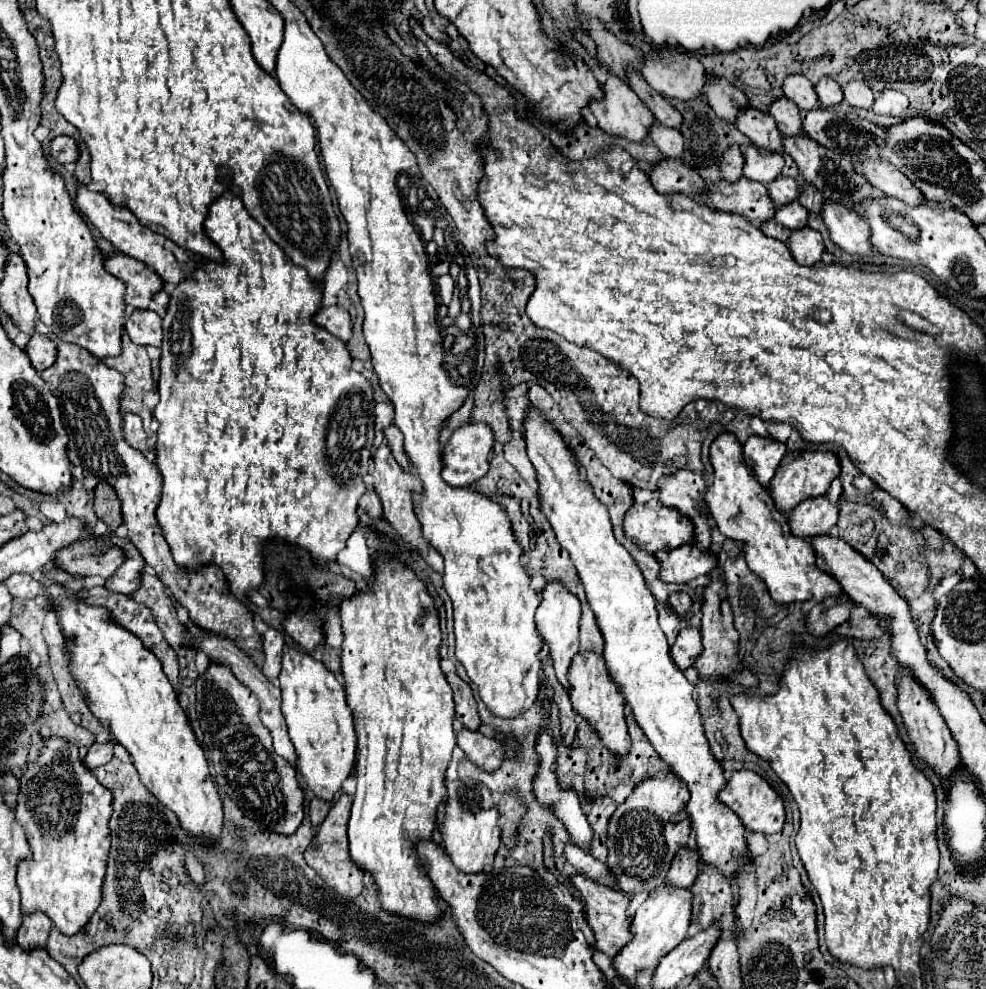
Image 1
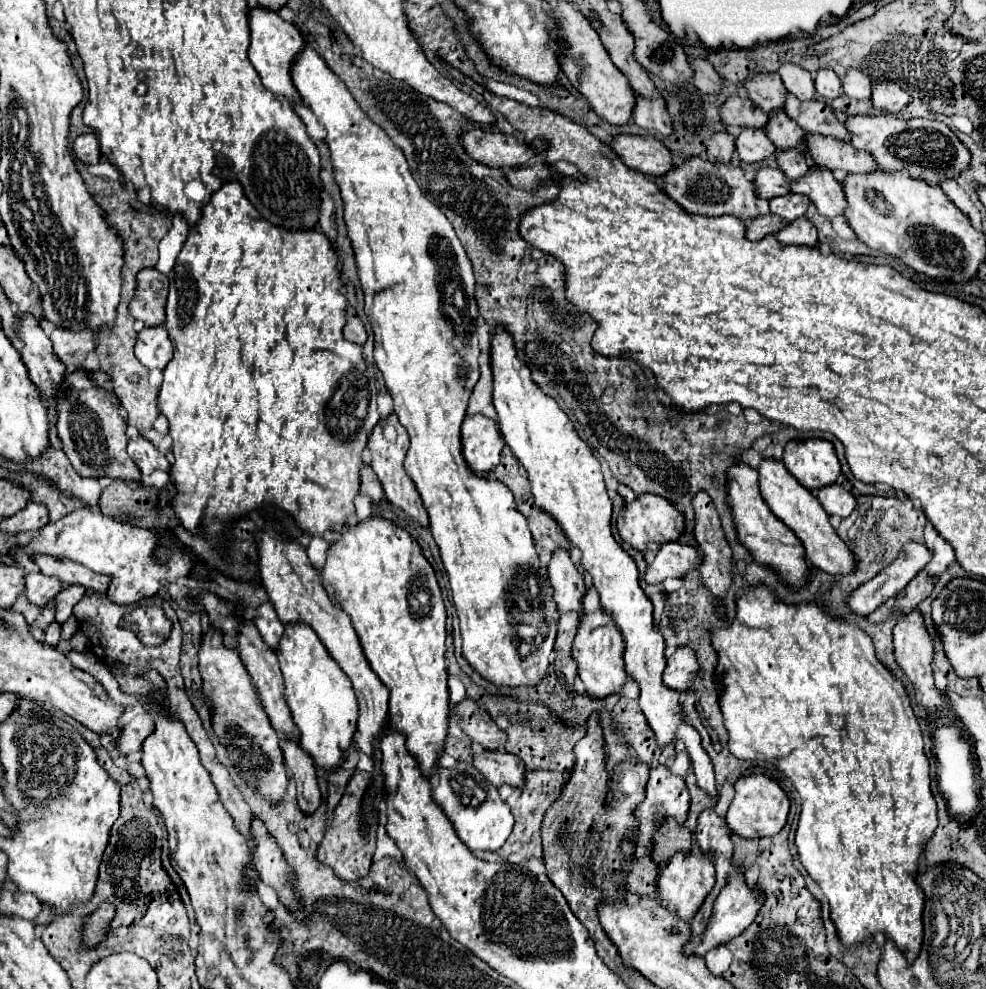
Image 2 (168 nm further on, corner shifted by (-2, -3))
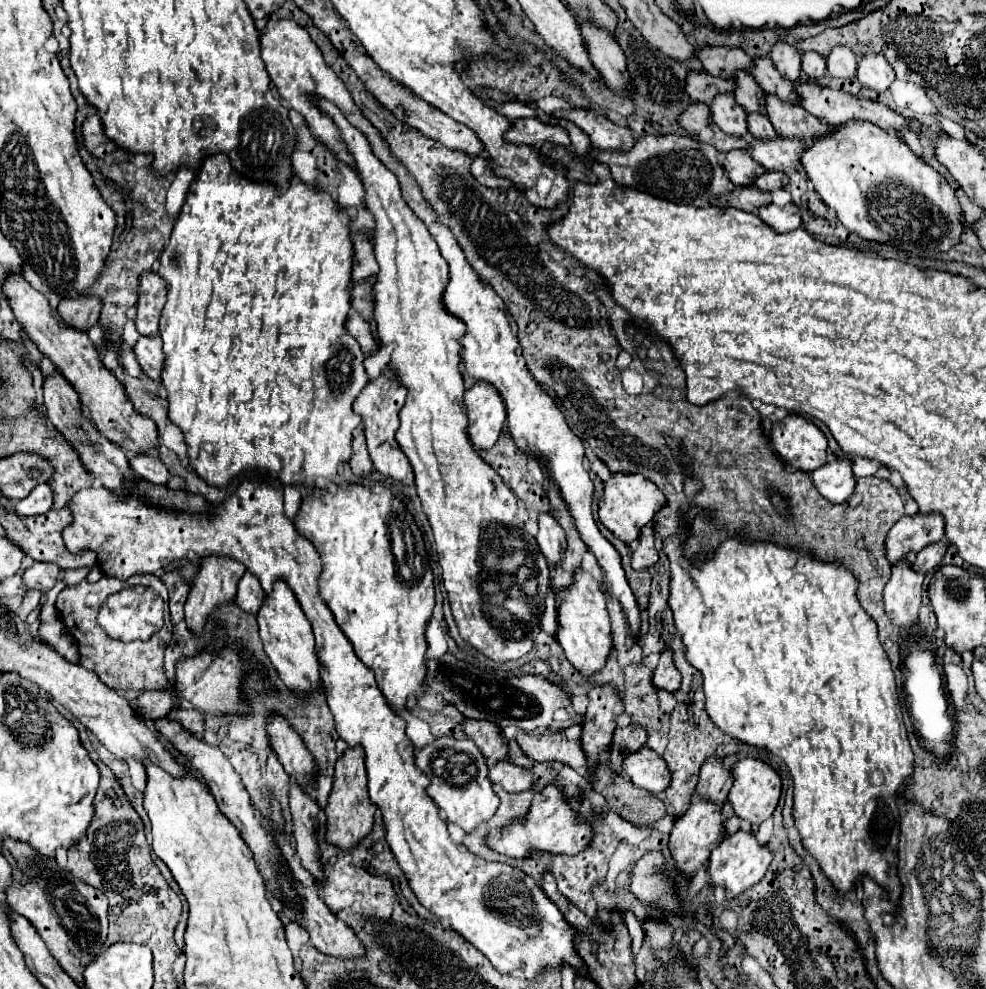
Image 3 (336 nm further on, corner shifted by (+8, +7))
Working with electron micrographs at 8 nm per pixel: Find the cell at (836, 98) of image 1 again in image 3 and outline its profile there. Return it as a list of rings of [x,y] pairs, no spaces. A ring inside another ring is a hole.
[[[806,52],[802,56],[802,70],[812,80],[820,80],[822,76],[826,76],[826,60],[816,52]]]

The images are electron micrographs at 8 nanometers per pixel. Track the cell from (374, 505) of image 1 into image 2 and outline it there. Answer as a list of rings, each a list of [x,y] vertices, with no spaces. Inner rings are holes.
[[[364,464],[360,470],[360,492],[368,494],[374,502],[380,502],[384,498],[382,482],[374,476],[374,470],[368,464]]]

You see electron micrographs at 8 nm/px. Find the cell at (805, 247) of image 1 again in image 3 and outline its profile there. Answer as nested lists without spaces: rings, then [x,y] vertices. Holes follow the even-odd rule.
[[[790,202],[786,206],[768,204],[766,208],[760,208],[758,216],[762,218],[764,224],[768,224],[776,232],[790,232],[790,230],[796,230],[802,226],[800,208],[794,202]]]

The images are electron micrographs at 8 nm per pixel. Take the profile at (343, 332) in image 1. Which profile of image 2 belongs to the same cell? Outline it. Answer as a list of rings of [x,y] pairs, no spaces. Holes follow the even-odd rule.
[[[358,316],[348,318],[348,322],[346,322],[346,326],[344,326],[344,338],[350,340],[350,342],[354,342],[354,344],[364,344],[364,342],[366,342],[368,334],[366,334],[366,328],[364,328],[364,324],[360,322]]]

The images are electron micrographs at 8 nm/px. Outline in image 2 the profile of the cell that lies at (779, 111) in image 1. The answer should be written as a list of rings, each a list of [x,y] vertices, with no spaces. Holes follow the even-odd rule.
[[[758,72],[748,76],[744,82],[746,96],[756,102],[758,108],[762,108],[766,114],[780,110],[784,104],[786,88],[776,72]]]

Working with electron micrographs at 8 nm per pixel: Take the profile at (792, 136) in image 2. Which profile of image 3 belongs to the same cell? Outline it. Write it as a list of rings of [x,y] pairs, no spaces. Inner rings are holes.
[[[738,72],[736,74],[736,102],[748,112],[762,112],[764,114],[764,106],[766,106],[766,94],[764,90],[758,86],[758,82],[754,80],[752,74],[748,72]]]

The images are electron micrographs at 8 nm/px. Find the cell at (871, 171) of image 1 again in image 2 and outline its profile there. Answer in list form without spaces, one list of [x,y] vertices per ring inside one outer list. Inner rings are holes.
[[[808,132],[804,138],[808,138],[808,156],[824,168],[838,168],[844,172],[870,172],[878,166],[868,152],[856,150],[850,142]]]

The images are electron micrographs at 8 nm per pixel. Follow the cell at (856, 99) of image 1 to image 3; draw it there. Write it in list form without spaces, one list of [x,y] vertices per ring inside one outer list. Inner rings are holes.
[[[836,46],[828,58],[828,74],[836,76],[836,78],[856,78],[856,68],[858,68],[858,60],[856,54],[850,48],[844,46]]]

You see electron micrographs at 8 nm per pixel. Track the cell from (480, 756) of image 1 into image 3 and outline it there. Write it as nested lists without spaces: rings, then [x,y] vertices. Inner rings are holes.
[[[498,760],[488,768],[488,778],[500,784],[506,792],[522,792],[532,786],[532,772],[512,764],[510,760]]]

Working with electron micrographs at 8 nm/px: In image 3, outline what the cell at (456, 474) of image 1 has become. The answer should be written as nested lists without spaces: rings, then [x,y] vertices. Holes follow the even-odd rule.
[[[474,384],[464,394],[464,410],[468,416],[466,434],[472,446],[478,450],[492,448],[506,422],[502,400],[494,396],[494,388],[490,388],[490,384]]]

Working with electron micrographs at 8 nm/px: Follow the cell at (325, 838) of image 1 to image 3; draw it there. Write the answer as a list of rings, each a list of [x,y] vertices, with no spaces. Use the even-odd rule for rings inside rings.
[[[348,748],[336,762],[334,786],[328,796],[326,806],[326,844],[336,846],[340,850],[354,850],[362,838],[366,838],[374,826],[376,806],[368,798],[368,780],[364,768],[364,752],[362,748]]]

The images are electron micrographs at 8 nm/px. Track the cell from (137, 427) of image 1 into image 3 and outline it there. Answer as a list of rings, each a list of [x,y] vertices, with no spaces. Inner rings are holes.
[[[142,452],[138,456],[132,456],[130,468],[138,476],[142,476],[154,484],[166,484],[166,480],[168,480],[168,468],[154,452]]]

